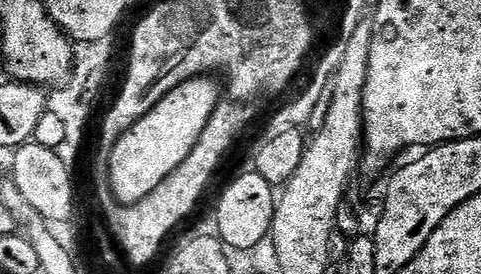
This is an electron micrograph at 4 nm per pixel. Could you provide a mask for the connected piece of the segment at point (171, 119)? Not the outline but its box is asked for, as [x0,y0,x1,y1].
[109,75,221,205]

